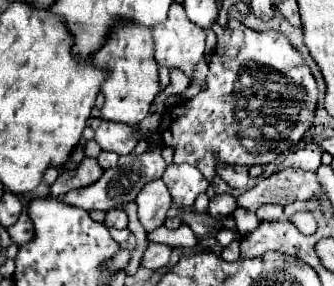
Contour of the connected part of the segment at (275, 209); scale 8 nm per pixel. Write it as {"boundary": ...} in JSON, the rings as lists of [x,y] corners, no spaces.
{"boundary":[[[263,205],[263,207],[259,207],[257,217],[259,217],[259,221],[275,221],[275,219],[283,217],[283,207],[279,207],[279,205]]]}

